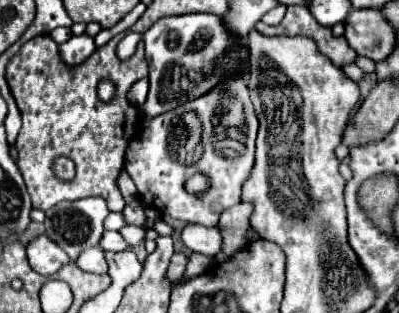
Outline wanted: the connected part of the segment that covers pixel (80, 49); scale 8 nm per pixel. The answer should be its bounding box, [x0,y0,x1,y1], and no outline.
[60,35,96,67]

